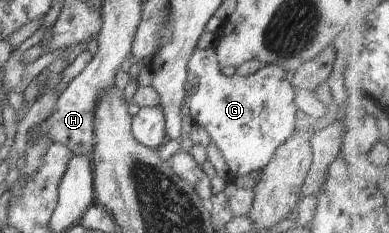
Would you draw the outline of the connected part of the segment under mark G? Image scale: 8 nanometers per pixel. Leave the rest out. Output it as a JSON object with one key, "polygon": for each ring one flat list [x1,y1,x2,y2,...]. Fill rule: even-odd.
{"polygon":[[198,47,188,61,188,70,199,79,197,87,187,96,189,114,216,143,228,164,229,180,263,170,276,149,295,131,297,107,289,73,278,65,266,64,249,76,225,76,219,72,215,48]]}

